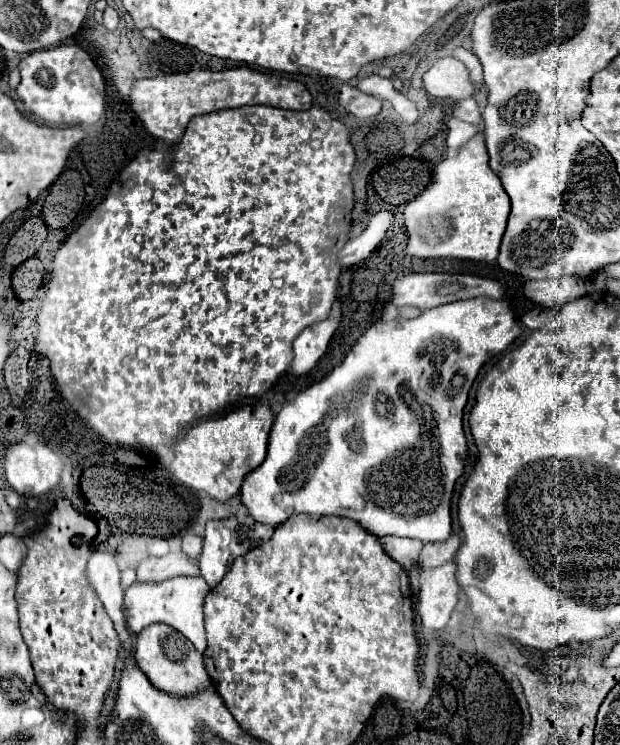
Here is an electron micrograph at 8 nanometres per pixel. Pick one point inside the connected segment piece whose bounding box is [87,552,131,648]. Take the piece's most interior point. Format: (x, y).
(103, 574)

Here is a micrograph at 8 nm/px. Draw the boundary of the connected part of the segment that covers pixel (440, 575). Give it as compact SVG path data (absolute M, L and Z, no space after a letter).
M445 562L437 568L419 568L419 606L421 624L433 630L447 626L457 604L459 584L453 574L455 562Z

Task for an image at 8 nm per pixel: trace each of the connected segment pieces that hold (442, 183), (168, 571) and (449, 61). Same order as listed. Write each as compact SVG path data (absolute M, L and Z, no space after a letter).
M481 132L469 140L457 156L437 164L431 184L403 210L409 232L407 254L413 258L459 258L487 262L487 254L499 254L507 226L509 196L499 176L489 168Z
M169 552L167 556L147 556L141 562L143 582L161 582L173 576L197 576L197 560L187 558L183 552Z
M439 58L423 76L425 92L435 100L461 100L473 96L475 86L463 62L455 58Z

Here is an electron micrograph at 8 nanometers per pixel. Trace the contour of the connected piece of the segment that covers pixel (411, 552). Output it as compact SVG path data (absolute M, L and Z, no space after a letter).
M383 536L379 538L385 552L397 560L403 568L413 568L417 564L417 558L421 554L423 544L413 538L399 538L399 536Z

